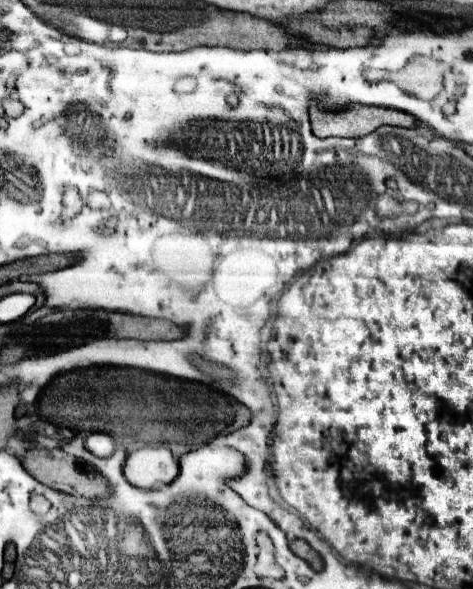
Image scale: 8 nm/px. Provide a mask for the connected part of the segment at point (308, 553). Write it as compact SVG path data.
M293 540L289 546L291 546L293 554L297 554L297 556L303 558L303 560L307 560L315 570L321 570L321 568L323 568L321 556L319 556L319 554L305 542L305 540Z

